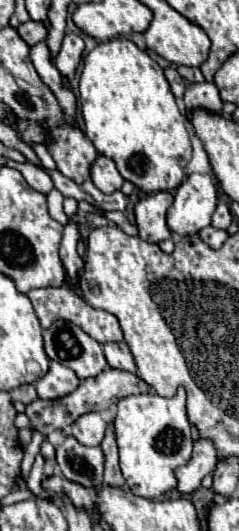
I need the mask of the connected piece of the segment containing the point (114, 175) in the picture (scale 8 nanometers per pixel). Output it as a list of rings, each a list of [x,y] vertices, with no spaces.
[[[103,155],[97,157],[95,169],[91,169],[91,181],[93,181],[93,185],[99,191],[103,191],[107,195],[113,193],[113,191],[117,191],[117,189],[121,189],[121,185],[123,185],[123,177],[117,171],[115,163],[111,159],[103,157]]]

